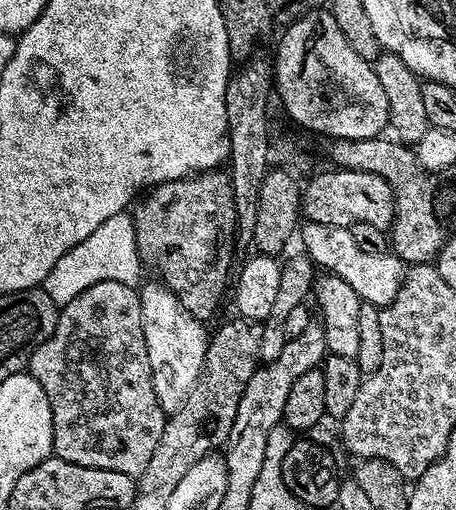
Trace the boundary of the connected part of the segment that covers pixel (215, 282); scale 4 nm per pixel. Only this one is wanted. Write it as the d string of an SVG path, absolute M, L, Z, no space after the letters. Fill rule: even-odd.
M212 170L187 176L184 180L156 184L134 205L133 215L139 259L150 271L153 269L160 275L158 277L178 298L179 304L199 320L210 321L226 288L228 291L231 259L237 249L237 210L230 175L223 170Z

